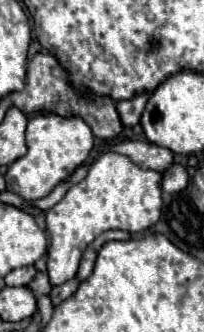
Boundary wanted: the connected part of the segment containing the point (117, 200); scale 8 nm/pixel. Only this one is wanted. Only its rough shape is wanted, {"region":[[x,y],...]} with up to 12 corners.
{"region":[[99,155],[47,211],[53,285],[103,231],[161,217],[161,173]]}

